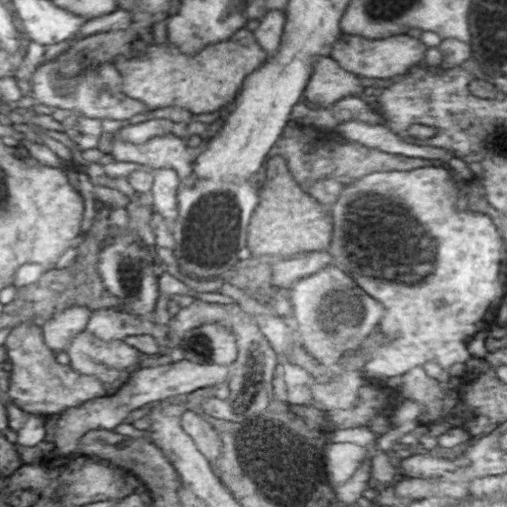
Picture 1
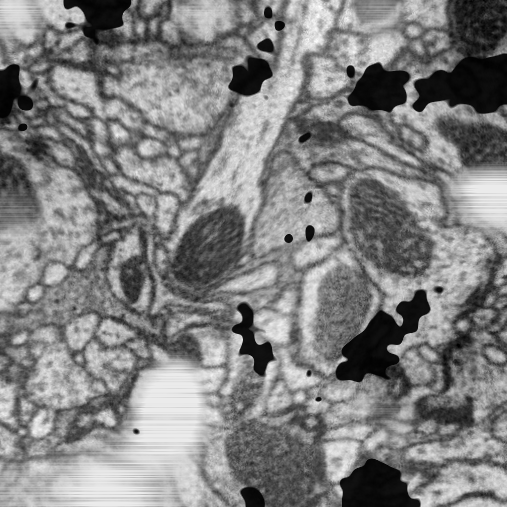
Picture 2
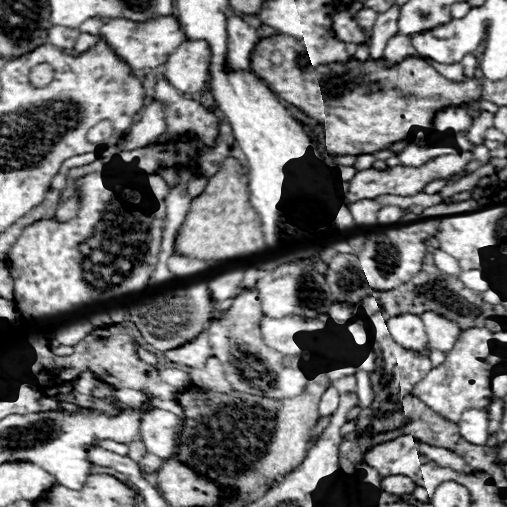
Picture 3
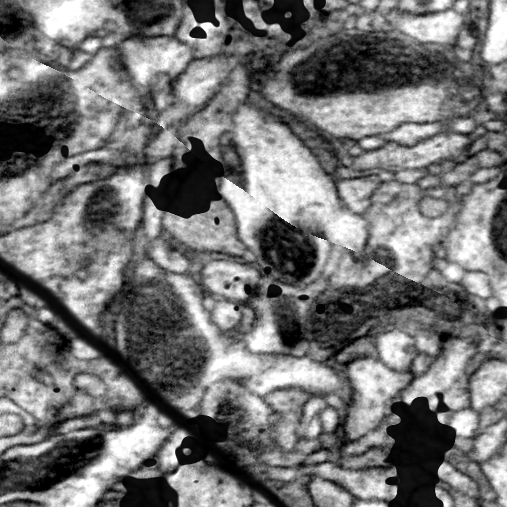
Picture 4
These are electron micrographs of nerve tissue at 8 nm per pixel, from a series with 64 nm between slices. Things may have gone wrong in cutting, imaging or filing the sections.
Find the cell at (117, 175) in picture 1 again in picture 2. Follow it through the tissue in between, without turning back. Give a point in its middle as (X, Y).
(123, 184)

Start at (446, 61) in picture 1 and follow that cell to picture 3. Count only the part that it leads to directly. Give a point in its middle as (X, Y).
(64, 38)

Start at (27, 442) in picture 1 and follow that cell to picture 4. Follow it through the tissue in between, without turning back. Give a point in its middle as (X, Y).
(465, 425)

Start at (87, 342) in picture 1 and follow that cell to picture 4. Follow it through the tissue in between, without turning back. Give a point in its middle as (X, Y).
(373, 385)

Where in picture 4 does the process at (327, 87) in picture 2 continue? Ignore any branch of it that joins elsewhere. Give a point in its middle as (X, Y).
(202, 79)

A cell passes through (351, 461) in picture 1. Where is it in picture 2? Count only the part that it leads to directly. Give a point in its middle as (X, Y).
(340, 456)

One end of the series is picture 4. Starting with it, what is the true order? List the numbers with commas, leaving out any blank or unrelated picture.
4, 3, 2, 1

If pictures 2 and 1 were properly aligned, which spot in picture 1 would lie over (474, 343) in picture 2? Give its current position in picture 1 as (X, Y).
(487, 365)

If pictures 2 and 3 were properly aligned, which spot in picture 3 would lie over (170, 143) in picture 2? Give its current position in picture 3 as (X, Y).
(357, 159)

